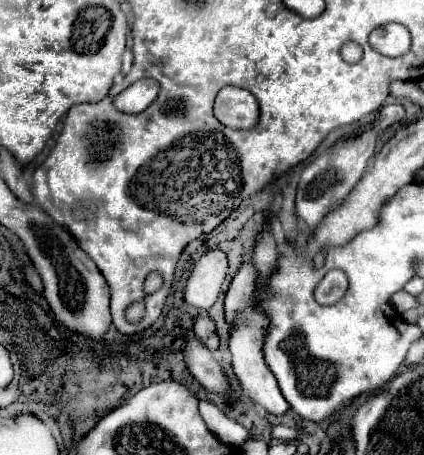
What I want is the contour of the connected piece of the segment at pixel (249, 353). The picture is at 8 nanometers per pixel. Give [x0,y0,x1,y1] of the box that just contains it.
[230,307,288,415]

